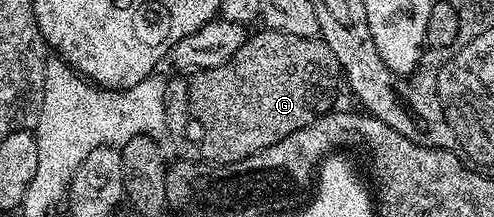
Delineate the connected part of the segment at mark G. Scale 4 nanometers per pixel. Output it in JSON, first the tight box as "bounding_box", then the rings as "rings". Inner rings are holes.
{"bounding_box":[166,30,343,164],"rings":[[[258,30],[255,36],[251,35],[247,39],[228,63],[203,72],[188,72],[175,75],[175,77],[175,80],[171,79],[166,86],[166,130],[168,140],[174,143],[174,148],[178,151],[177,155],[188,160],[203,160],[205,164],[235,164],[284,138],[288,138],[288,134],[308,126],[318,116],[325,116],[335,107],[334,99],[338,96],[338,80],[340,84],[343,74],[342,67],[336,62],[336,54],[332,54],[332,50],[320,38]],[[250,92],[254,92],[254,108],[250,108]]]}

